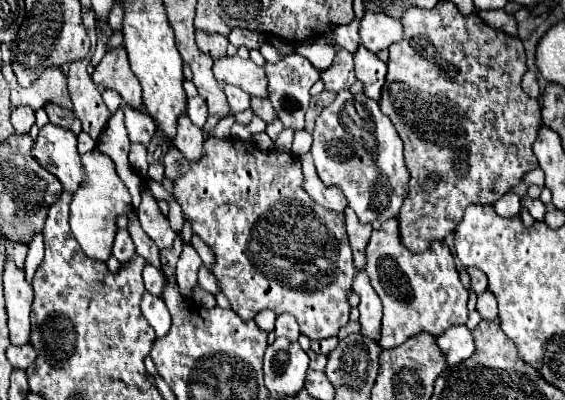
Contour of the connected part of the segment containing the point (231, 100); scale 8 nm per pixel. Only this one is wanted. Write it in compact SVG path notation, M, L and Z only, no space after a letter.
M226 85L224 87L226 95L228 95L228 105L230 105L230 115L236 115L240 111L246 111L250 109L250 95L236 89L234 85Z

